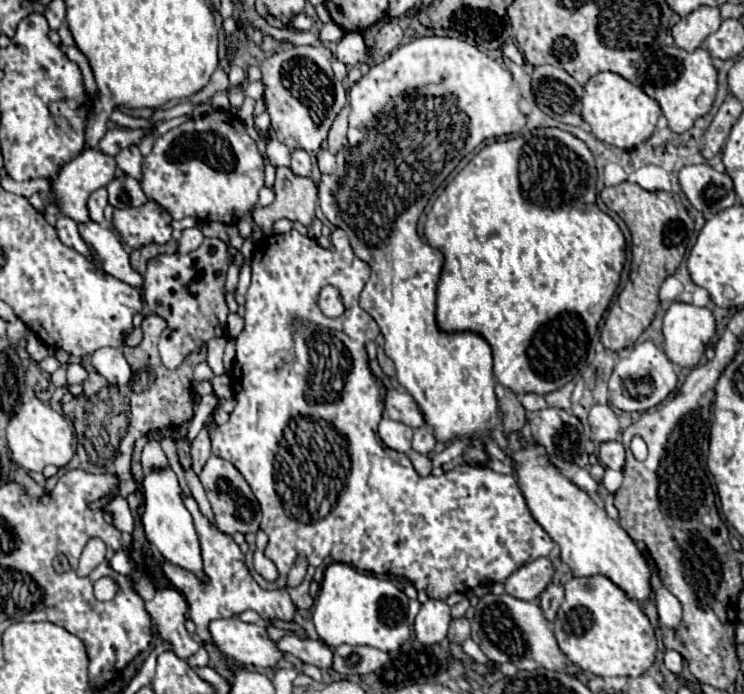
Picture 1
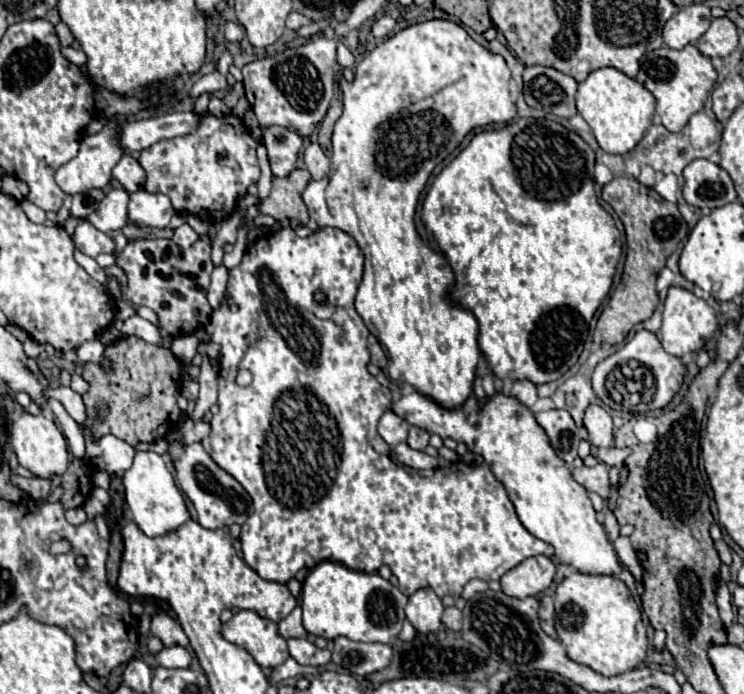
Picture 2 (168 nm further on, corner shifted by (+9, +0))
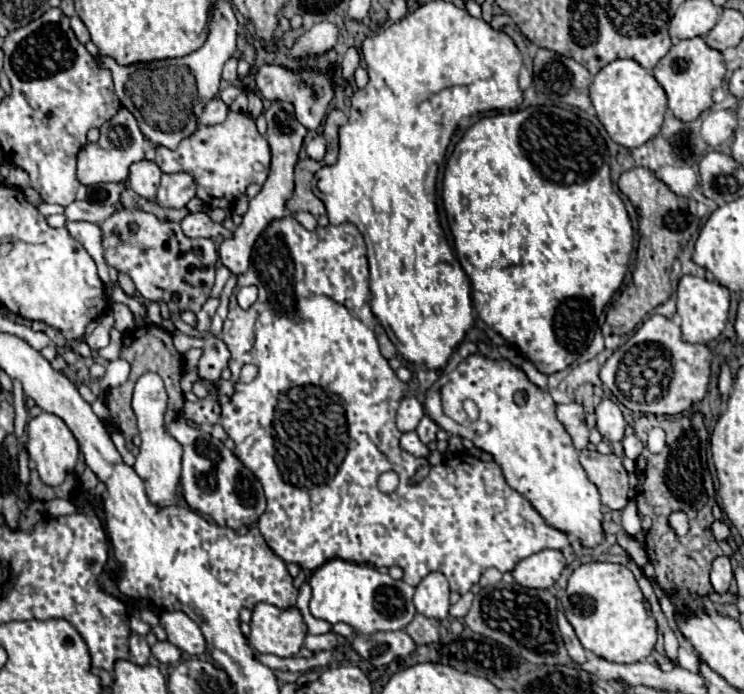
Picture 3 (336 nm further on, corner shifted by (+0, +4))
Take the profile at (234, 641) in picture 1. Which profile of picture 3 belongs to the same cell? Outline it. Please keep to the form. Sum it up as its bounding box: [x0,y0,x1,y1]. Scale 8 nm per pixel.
[248,602,306,658]

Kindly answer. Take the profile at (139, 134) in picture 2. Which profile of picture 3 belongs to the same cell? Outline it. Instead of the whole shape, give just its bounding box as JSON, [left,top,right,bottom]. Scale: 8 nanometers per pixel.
[198,98,228,126]

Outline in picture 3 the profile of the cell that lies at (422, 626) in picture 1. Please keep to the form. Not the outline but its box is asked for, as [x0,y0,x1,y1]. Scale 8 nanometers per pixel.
[414,572,450,620]

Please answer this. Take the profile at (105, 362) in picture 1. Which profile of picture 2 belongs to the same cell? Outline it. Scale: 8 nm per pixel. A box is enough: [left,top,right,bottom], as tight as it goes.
[77,340,105,364]

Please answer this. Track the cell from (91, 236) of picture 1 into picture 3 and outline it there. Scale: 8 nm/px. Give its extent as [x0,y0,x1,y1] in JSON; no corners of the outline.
[66,222,113,303]

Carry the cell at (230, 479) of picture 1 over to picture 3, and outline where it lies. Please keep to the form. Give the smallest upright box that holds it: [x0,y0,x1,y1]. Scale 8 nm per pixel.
[168,416,266,528]

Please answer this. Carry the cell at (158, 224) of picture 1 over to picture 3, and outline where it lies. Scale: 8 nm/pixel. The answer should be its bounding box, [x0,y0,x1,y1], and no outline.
[154,174,196,208]

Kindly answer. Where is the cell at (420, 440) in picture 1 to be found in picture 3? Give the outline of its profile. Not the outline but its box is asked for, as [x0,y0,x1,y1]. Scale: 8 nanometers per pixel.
[416,416,438,444]

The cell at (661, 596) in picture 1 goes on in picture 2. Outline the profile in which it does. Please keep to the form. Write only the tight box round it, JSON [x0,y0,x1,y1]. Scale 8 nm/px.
[613,536,641,582]

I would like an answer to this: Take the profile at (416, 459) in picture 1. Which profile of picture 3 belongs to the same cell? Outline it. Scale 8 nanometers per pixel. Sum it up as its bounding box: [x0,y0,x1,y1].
[400,432,430,458]

